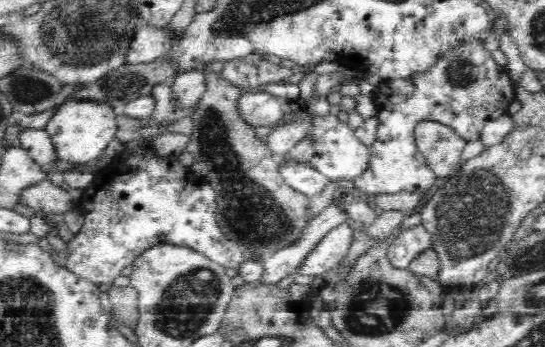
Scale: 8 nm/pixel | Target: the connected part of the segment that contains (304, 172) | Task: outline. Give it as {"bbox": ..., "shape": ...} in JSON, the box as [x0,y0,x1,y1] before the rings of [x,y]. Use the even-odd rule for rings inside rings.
{"bbox":[279,163,331,198],"shape":[[[308,163],[295,165],[280,165],[279,173],[284,182],[293,190],[306,195],[308,198],[317,197],[331,180],[315,171]]]}

